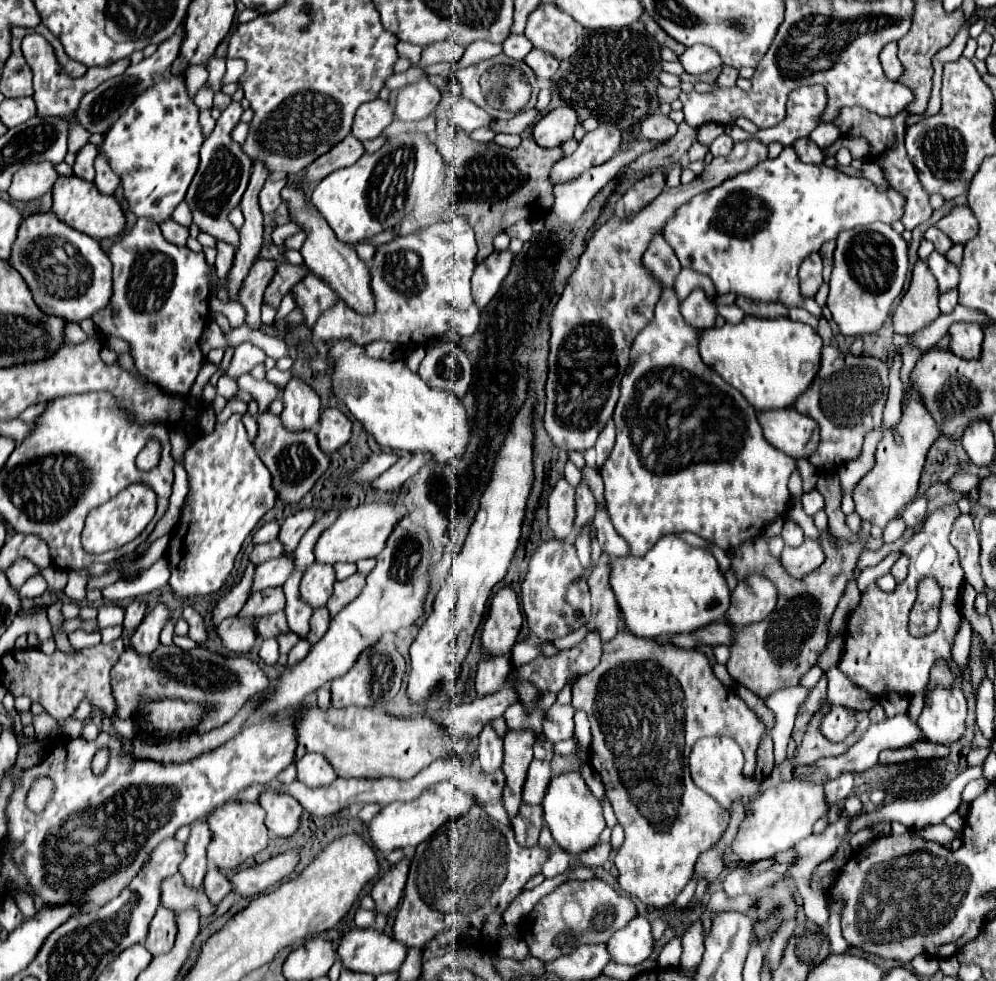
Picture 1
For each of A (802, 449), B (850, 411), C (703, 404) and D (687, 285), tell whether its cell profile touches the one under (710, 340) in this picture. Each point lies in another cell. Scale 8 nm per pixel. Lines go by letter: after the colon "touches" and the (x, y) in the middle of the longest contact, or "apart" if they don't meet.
A: touches (775, 409)
B: touches (812, 380)
C: touches (721, 376)
D: apart

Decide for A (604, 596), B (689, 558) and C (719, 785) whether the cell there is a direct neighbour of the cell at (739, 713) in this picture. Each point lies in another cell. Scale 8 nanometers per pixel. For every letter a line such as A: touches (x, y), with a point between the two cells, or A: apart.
A: touches (614, 636)
B: touches (636, 634)
C: touches (702, 788)

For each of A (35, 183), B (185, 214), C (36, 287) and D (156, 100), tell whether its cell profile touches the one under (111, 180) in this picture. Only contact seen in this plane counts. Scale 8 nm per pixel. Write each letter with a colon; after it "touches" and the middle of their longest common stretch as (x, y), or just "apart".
A: apart
B: apart
C: apart
D: touches (111, 167)

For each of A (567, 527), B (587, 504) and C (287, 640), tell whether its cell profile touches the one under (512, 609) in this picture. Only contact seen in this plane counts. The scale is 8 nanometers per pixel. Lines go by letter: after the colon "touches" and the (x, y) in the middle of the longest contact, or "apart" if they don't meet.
A: apart
B: apart
C: apart

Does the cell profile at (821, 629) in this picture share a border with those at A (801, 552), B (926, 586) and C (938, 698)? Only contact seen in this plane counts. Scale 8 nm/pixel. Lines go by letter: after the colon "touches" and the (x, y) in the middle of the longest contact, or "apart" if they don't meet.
A: touches (806, 574)
B: apart
C: apart

